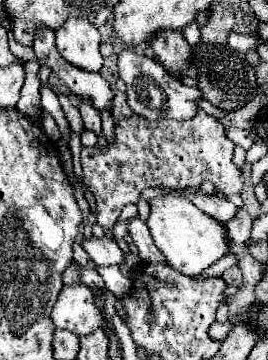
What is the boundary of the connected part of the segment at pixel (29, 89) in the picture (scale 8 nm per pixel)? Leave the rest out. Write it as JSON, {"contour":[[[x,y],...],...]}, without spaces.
{"contour":[[[24,61],[26,71],[26,83],[22,87],[22,97],[16,105],[16,109],[26,117],[36,117],[36,113],[42,111],[40,107],[40,83],[38,83],[38,63],[36,61]]]}

